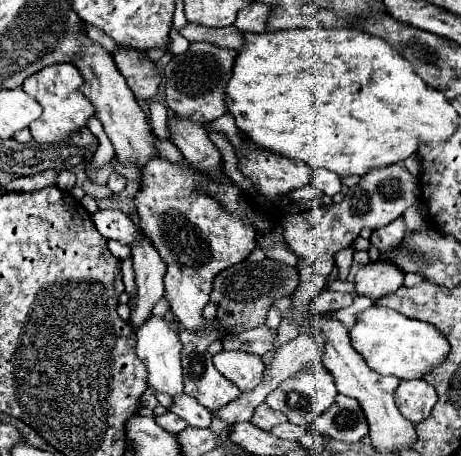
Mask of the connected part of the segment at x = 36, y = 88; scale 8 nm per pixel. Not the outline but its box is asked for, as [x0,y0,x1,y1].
[23,63,95,147]

